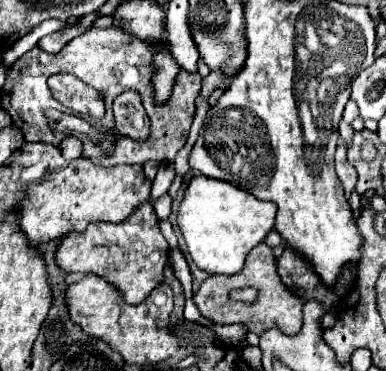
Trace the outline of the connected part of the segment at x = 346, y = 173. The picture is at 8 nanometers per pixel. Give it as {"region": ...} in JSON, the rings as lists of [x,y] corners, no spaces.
{"region":[[[338,141],[338,149],[336,149],[336,173],[338,173],[338,179],[344,187],[344,193],[346,193],[346,199],[350,201],[350,195],[356,187],[356,181],[358,181],[358,173],[356,169],[346,161],[346,143],[344,141]]]}

